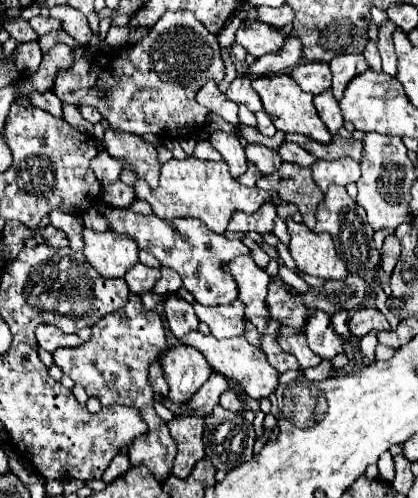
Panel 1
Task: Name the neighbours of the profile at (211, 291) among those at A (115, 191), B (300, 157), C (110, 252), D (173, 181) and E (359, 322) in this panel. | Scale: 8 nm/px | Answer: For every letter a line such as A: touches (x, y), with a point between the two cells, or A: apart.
A: touches (112, 206)
B: apart
C: touches (127, 236)
D: touches (188, 217)
E: apart

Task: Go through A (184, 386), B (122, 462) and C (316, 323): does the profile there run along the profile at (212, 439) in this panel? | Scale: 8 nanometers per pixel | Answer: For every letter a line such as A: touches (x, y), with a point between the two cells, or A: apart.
A: apart
B: apart
C: apart

